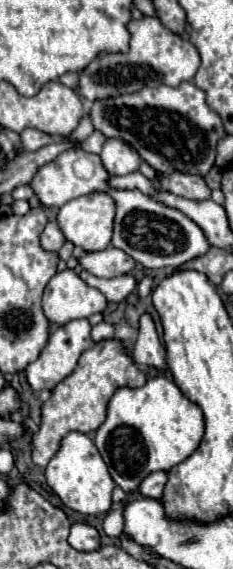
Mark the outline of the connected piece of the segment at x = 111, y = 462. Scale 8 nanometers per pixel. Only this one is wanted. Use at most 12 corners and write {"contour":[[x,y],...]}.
{"contour":[[174,380],[118,388],[94,434],[134,492],[186,460],[204,416]]}

